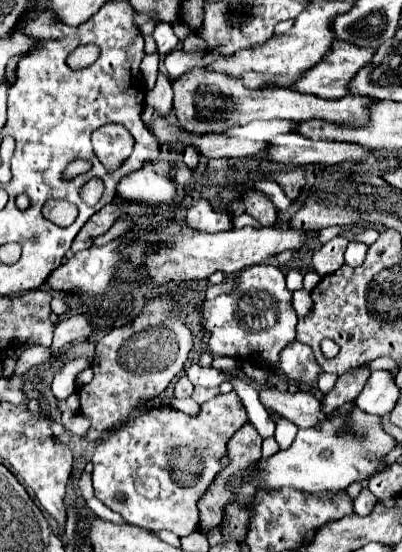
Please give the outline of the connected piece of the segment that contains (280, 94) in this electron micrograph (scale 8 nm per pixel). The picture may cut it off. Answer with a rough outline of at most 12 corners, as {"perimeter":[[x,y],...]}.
{"perimeter":[[191,68],[173,82],[183,130],[253,120],[367,124],[371,98],[337,102],[289,88],[249,90]]}

